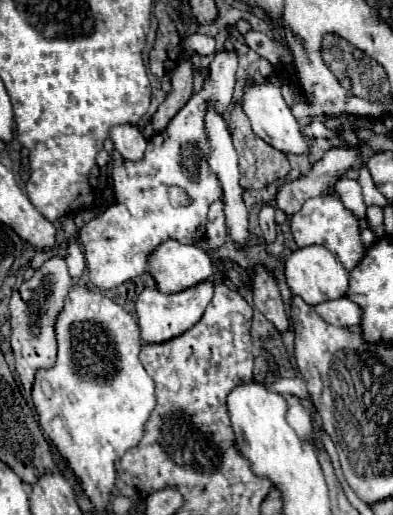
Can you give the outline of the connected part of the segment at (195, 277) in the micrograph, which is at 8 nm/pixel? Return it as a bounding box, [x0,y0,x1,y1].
[150,239,214,293]

